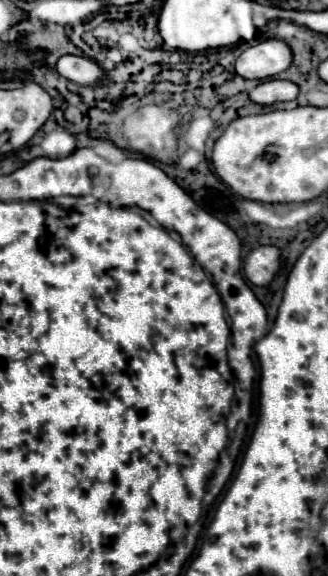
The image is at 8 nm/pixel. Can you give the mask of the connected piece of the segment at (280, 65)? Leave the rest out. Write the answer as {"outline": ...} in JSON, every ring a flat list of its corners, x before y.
{"outline":[[265,39,241,53,235,71,245,79,265,79,285,71,293,61,291,47,281,39]]}

